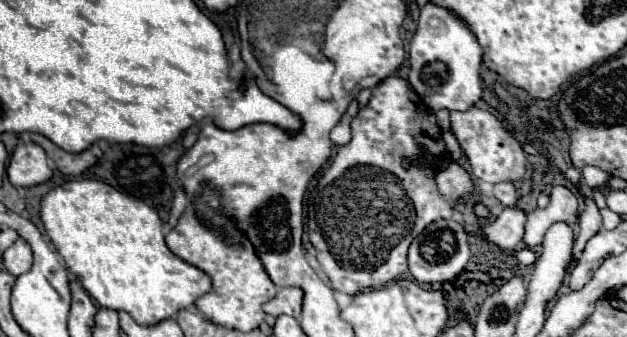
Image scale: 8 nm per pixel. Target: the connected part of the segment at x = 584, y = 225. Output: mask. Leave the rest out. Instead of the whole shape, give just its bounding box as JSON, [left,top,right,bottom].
[573,198,601,260]

